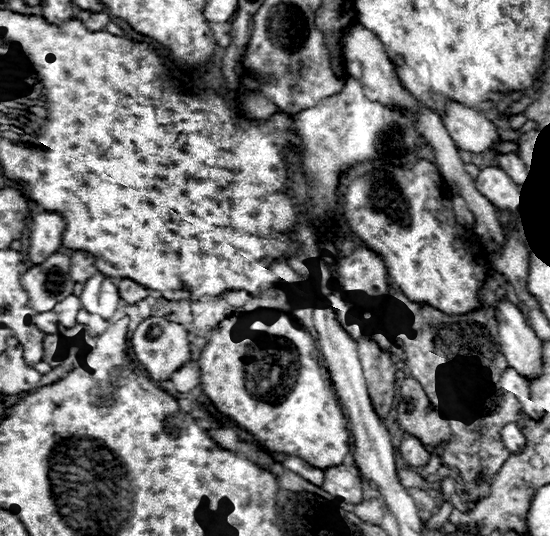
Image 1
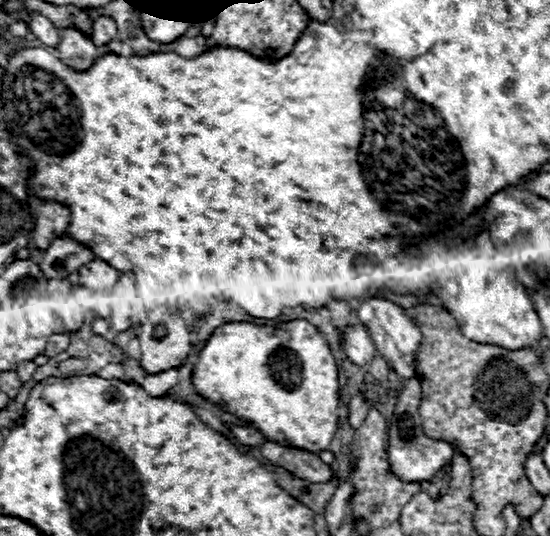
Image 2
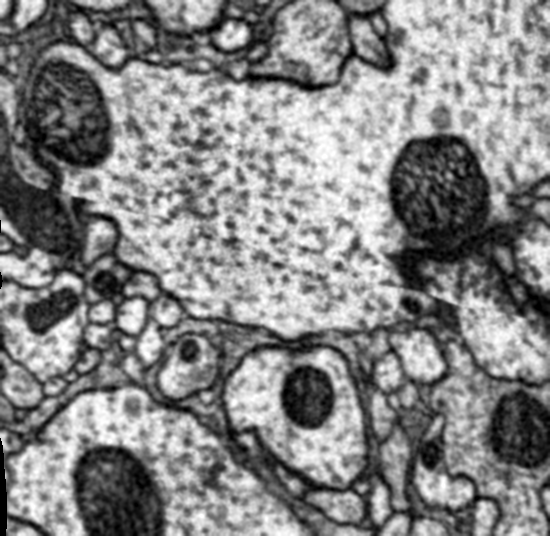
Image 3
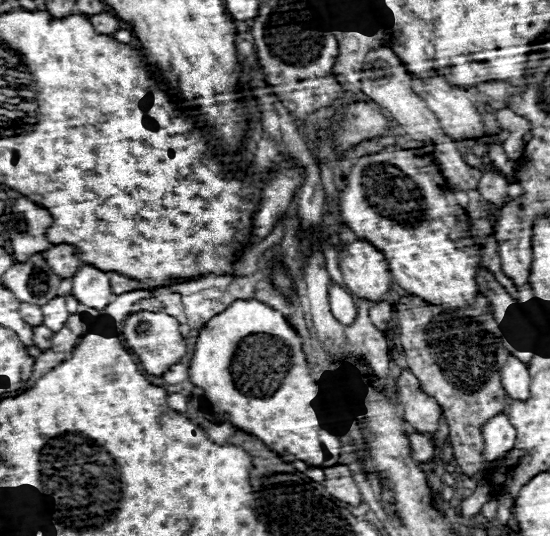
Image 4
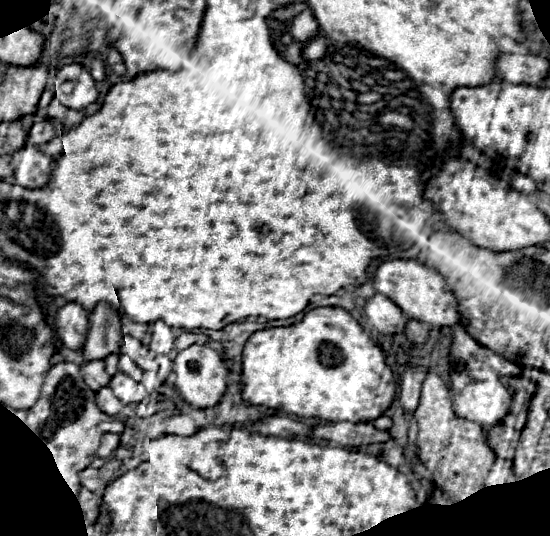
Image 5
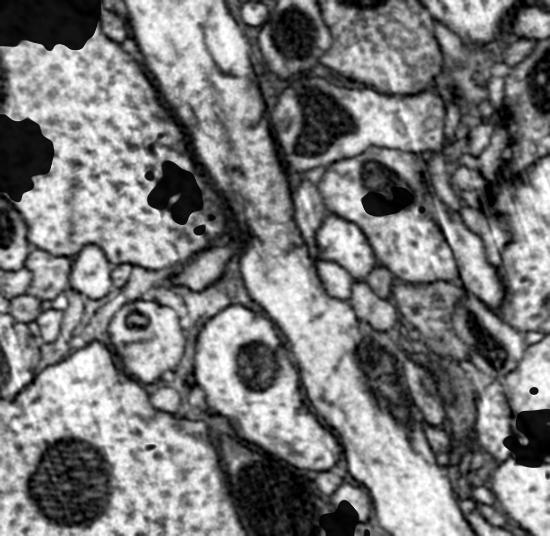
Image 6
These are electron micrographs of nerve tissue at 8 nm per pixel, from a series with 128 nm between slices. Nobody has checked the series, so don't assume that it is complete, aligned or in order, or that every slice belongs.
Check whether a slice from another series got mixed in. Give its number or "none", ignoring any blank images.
none

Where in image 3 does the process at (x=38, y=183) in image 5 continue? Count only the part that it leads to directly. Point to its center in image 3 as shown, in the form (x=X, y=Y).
(x=108, y=48)

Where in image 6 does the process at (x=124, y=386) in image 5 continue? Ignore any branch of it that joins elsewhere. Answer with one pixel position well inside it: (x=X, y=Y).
(x=91, y=272)

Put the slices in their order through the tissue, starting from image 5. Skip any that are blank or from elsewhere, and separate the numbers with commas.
5, 2, 3, 1, 4, 6

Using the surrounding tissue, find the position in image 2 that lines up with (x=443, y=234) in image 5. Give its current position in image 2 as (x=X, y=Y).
(x=453, y=317)

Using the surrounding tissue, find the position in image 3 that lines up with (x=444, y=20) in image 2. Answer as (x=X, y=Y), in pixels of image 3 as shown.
(x=485, y=57)

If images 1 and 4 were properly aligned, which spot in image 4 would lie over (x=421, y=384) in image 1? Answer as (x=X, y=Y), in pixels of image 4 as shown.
(x=413, y=380)

